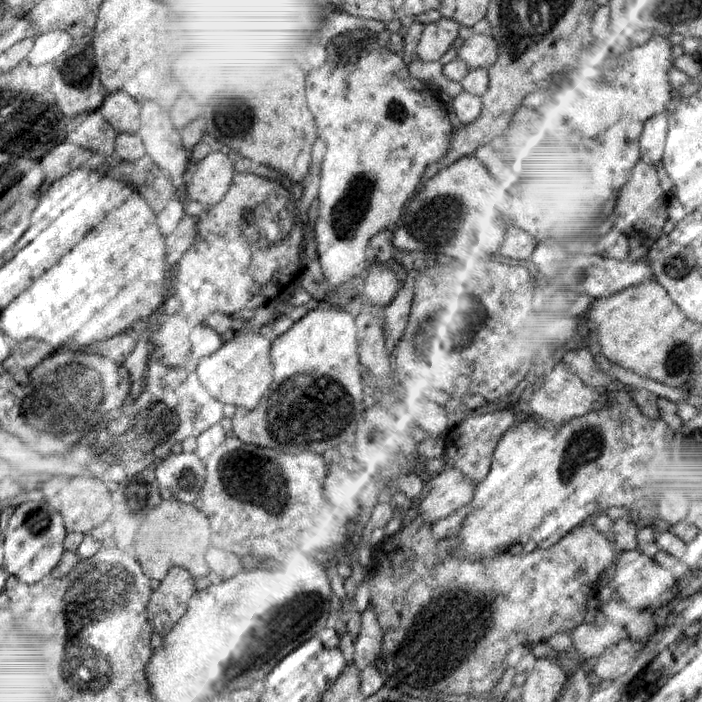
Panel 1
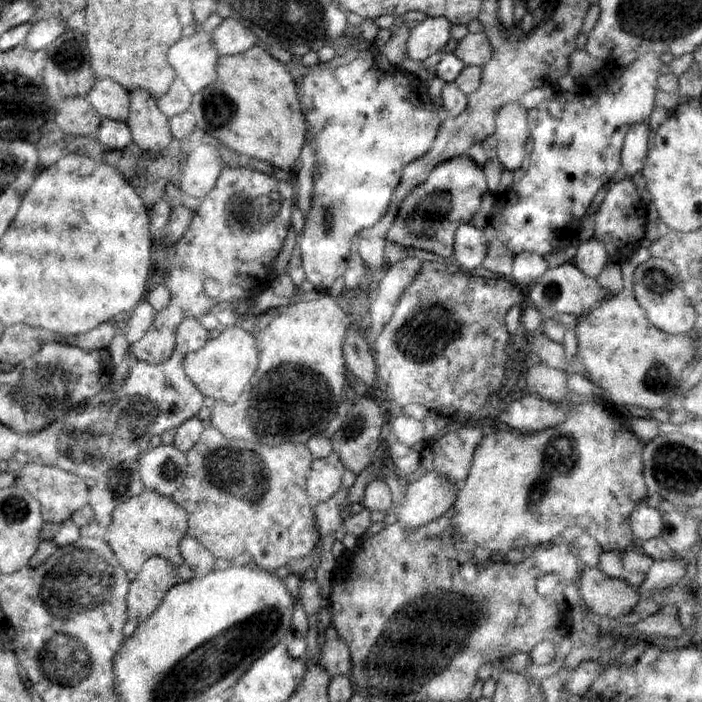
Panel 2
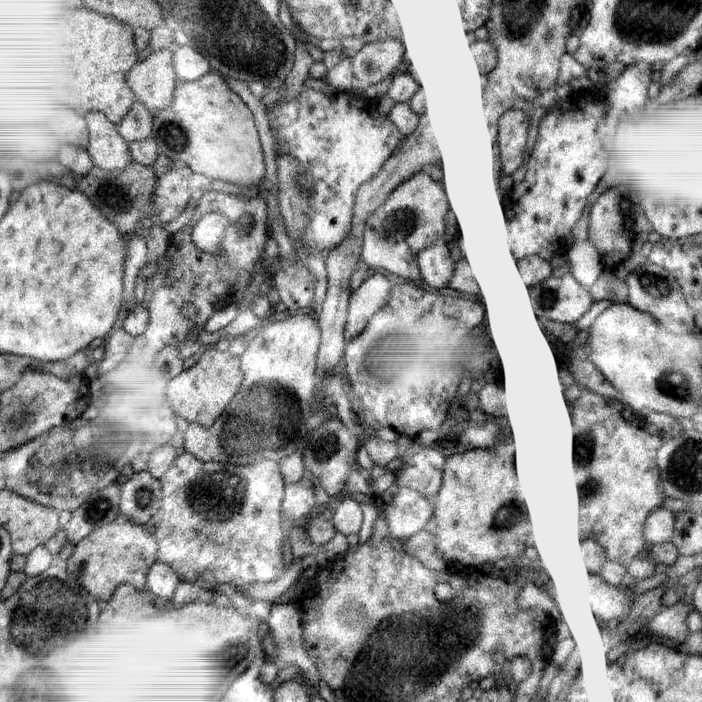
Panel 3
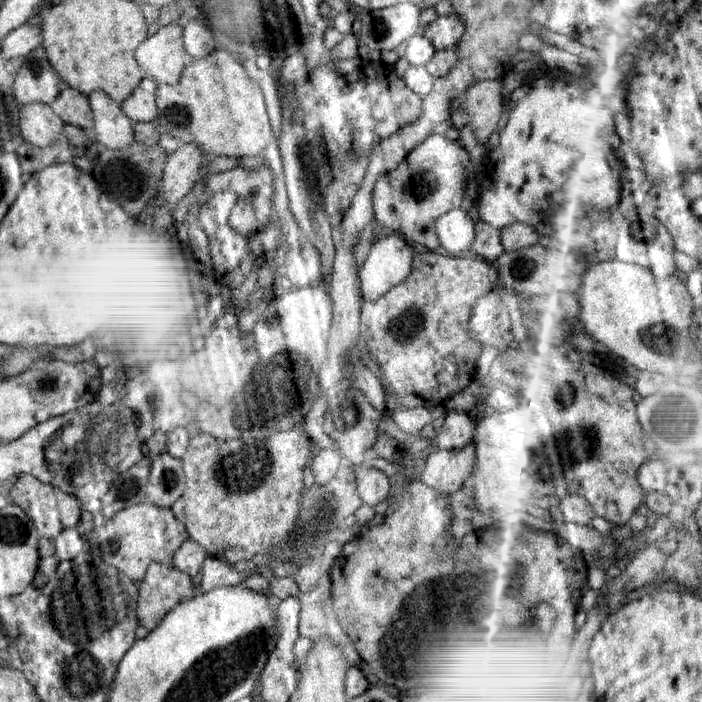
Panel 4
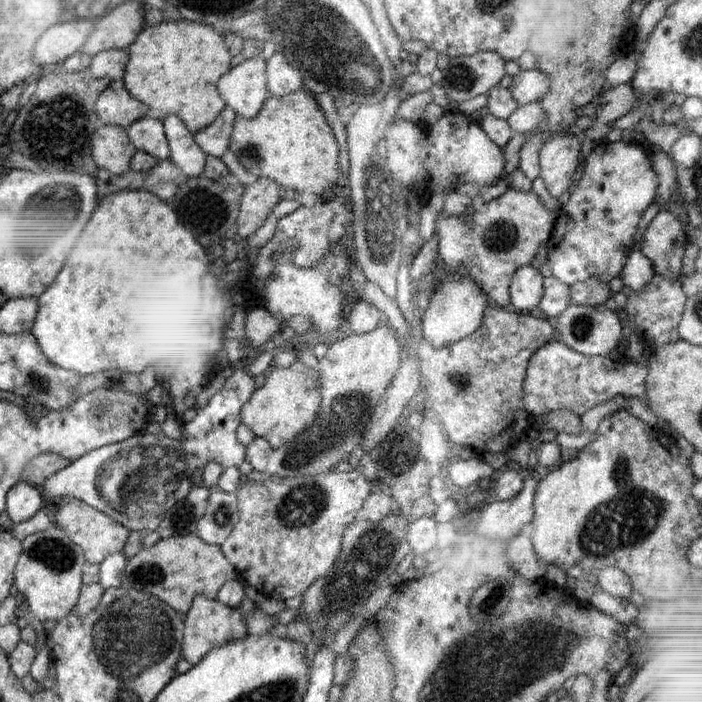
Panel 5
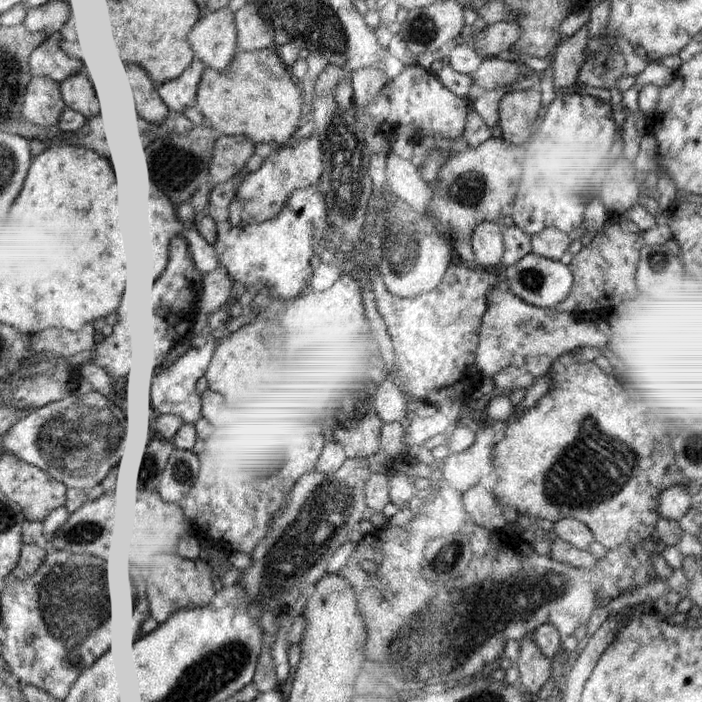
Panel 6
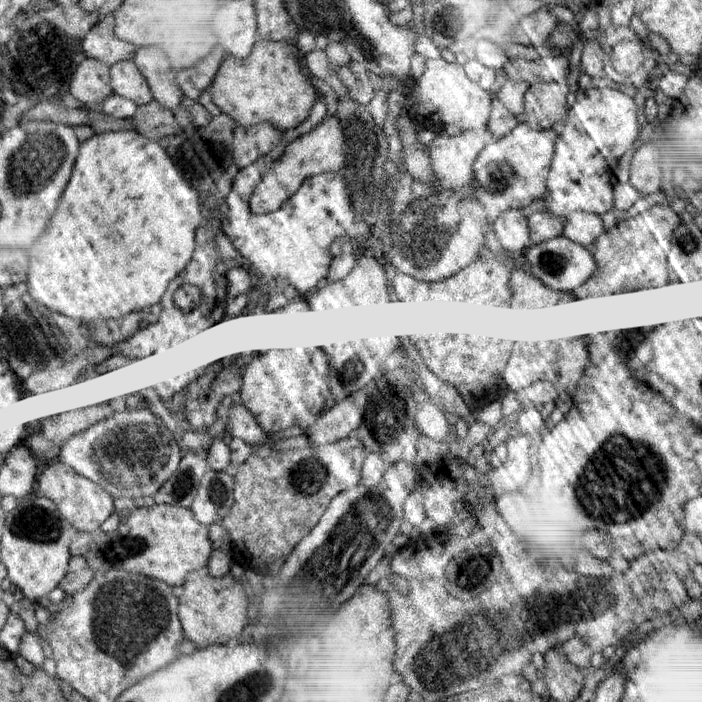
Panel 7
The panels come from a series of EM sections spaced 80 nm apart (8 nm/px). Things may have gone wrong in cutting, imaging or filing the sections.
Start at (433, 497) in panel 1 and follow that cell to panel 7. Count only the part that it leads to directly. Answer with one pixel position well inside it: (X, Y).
(515, 473)

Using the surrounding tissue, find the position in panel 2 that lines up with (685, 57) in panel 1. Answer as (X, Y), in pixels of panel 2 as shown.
(664, 75)

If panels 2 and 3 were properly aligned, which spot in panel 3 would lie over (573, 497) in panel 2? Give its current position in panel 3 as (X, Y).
(585, 502)

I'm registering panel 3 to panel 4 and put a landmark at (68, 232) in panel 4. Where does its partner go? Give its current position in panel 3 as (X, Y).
(65, 245)

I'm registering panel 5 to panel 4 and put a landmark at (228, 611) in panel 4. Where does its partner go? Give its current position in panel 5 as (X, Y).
(268, 649)

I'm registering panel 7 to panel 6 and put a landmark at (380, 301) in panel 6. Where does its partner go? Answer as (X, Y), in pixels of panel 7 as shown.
(401, 288)

